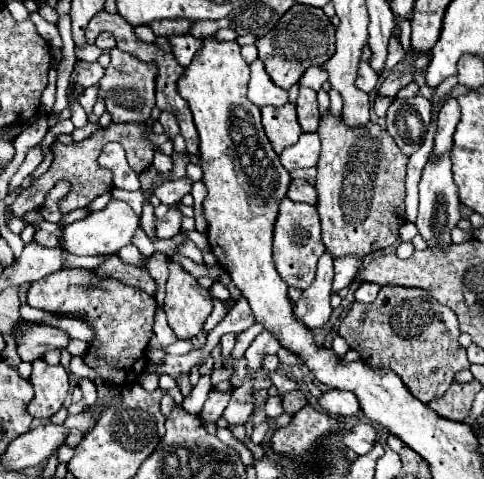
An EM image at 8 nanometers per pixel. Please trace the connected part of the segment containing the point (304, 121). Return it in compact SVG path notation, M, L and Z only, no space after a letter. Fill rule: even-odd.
M300 86L300 96L296 100L298 122L304 132L316 132L318 128L318 100L312 88Z

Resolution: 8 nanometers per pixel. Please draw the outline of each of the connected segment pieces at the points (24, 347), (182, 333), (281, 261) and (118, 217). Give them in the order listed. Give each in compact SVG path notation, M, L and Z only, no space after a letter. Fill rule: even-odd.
M20 322L18 326L14 326L14 338L18 344L18 354L26 362L42 358L42 354L52 348L62 350L70 342L70 334L60 328L46 324L28 324L28 322Z
M168 264L168 270L170 278L164 298L168 324L178 340L192 340L202 332L204 322L214 308L212 296L178 264Z
M284 198L278 208L278 218L274 224L274 244L272 244L272 254L274 254L274 264L276 270L280 272L282 280L288 286L302 288L306 290L314 282L316 274L316 262L324 254L324 244L320 236L320 218L316 212L316 206L304 204L304 202L292 202Z
M110 200L110 204L100 210L100 212L92 212L88 218L72 222L64 228L62 240L64 240L64 248L70 254L78 254L78 256L96 256L96 254L116 254L122 246L132 242L132 236L136 232L136 228L140 226L140 218L132 212L132 208L122 200Z

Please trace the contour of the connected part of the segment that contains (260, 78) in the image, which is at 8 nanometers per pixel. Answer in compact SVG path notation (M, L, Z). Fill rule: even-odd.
M260 60L250 64L250 84L248 98L256 106L284 106L288 102L288 92L278 88L270 76L264 72L264 64Z

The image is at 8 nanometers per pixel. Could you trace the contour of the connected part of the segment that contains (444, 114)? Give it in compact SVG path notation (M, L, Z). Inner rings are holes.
M450 98L444 102L444 106L440 108L440 116L438 116L438 130L436 130L436 144L434 144L434 152L442 154L448 152L452 148L452 136L456 130L456 124L460 120L460 104L458 100Z

